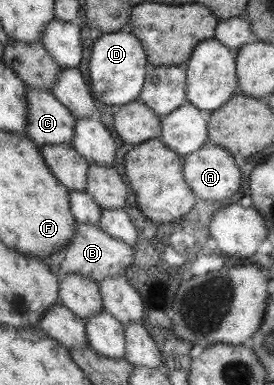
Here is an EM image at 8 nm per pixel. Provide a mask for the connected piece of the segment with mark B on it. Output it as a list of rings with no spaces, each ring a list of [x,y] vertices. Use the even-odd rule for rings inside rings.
[[[76,223],[73,226],[73,236],[69,238],[69,242],[62,246],[61,251],[54,253],[47,260],[49,270],[59,279],[63,278],[65,274],[81,274],[96,283],[101,278],[124,272],[132,262],[133,250],[128,244],[111,238],[97,225],[85,223]]]

